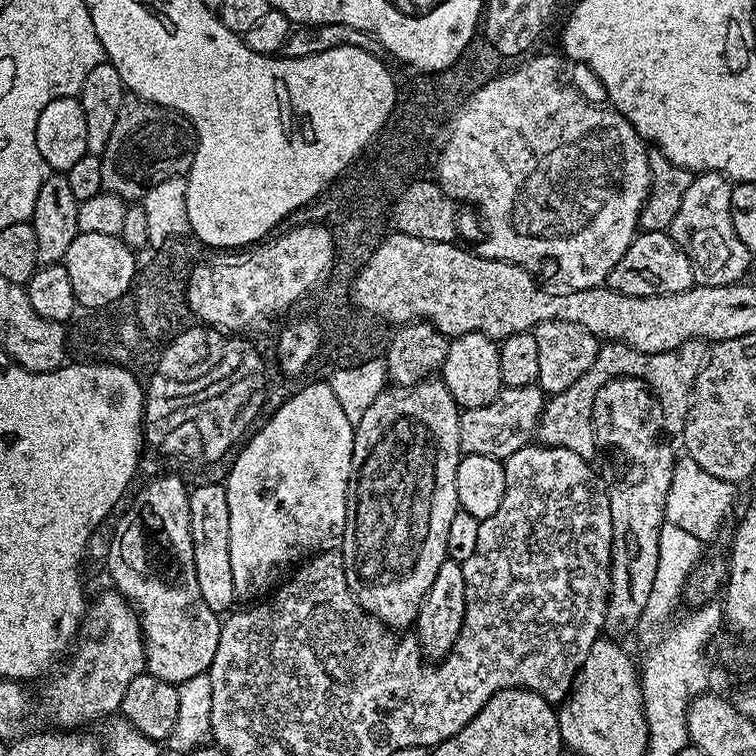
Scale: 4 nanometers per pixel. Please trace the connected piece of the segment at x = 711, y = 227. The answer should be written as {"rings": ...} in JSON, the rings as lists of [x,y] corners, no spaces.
{"rings":[[[701,172],[693,179],[690,190],[678,206],[678,214],[670,229],[672,240],[690,258],[694,278],[699,286],[726,286],[738,284],[748,272],[750,253],[742,246],[742,238],[734,234],[730,218],[730,198],[733,185],[722,172]]]}

